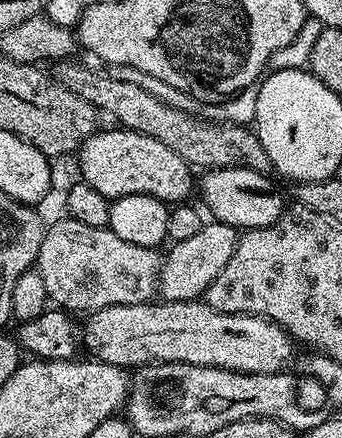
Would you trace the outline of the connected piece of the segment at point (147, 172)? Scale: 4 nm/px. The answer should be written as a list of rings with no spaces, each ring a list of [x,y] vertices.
[[[122,128],[99,130],[82,139],[77,151],[82,181],[89,183],[101,196],[114,200],[121,196],[148,194],[168,204],[183,204],[193,194],[192,167],[173,148],[165,148],[161,140]]]

